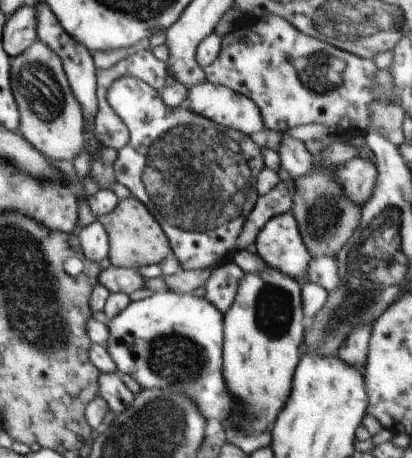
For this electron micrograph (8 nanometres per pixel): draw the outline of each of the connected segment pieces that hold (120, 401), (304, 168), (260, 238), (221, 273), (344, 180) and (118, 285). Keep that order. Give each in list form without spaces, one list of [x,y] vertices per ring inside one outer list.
[[[100,372],[98,390],[100,396],[108,403],[109,409],[115,414],[124,412],[134,402],[135,394],[126,387],[121,374],[117,372]]]
[[[282,133],[282,142],[278,146],[280,168],[284,168],[291,178],[297,179],[308,176],[316,164],[314,156],[308,152],[302,141]]]
[[[291,211],[268,220],[260,229],[255,244],[257,254],[268,266],[296,280],[306,276],[308,264],[313,258]]]
[[[226,260],[214,268],[204,284],[204,298],[218,308],[220,314],[226,314],[234,304],[240,280],[244,278],[243,270],[234,262]]]
[[[358,156],[348,162],[336,166],[334,180],[342,186],[342,192],[346,198],[350,198],[360,208],[370,200],[376,180],[378,180],[378,168],[371,158]]]
[[[110,265],[101,270],[98,284],[102,284],[112,293],[124,293],[131,296],[132,292],[146,287],[146,278],[140,272],[136,272],[136,269]]]

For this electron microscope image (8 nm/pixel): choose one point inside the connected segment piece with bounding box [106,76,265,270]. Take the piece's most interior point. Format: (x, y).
(198, 181)

